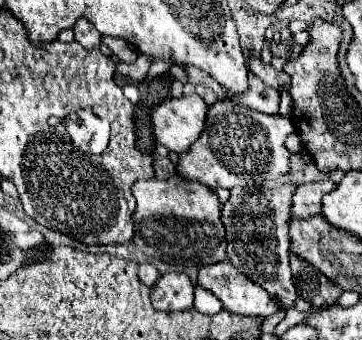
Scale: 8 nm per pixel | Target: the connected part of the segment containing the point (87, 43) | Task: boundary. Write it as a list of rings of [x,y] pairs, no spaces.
[[[79,19],[79,23],[75,23],[73,31],[75,31],[75,41],[81,43],[83,47],[93,49],[93,47],[101,45],[99,31],[95,31],[95,27],[91,27],[91,23],[87,23],[87,19]]]

